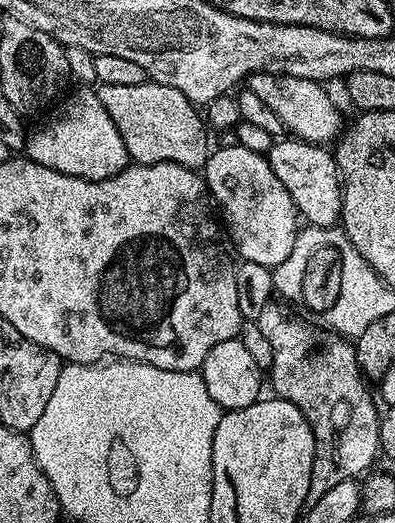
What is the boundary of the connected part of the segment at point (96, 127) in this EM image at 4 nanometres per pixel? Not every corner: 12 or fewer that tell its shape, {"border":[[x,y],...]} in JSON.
{"border":[[81,85],[28,132],[24,154],[103,181],[130,166],[96,90]]}

